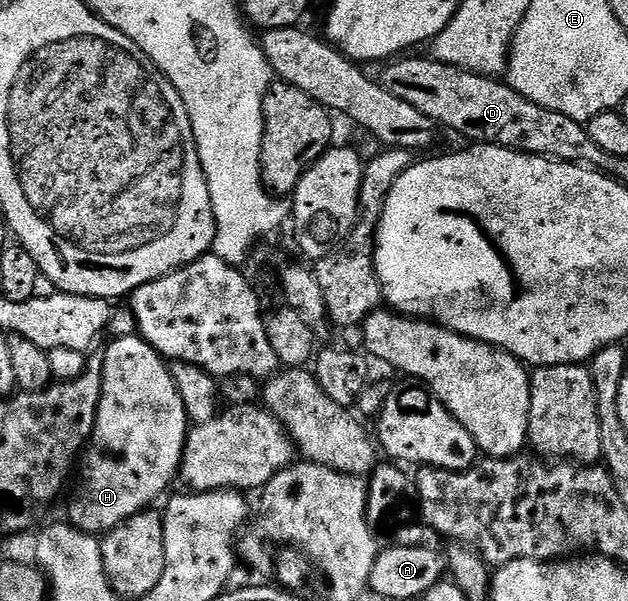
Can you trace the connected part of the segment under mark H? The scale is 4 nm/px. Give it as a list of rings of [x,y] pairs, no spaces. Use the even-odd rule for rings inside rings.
[[[131,332],[109,343],[101,357],[101,400],[95,417],[95,428],[85,450],[87,467],[83,470],[83,487],[76,492],[69,515],[71,525],[96,536],[102,536],[143,510],[154,507],[155,501],[168,493],[166,490],[170,488],[171,481],[177,478],[183,465],[183,449],[187,444],[189,429],[186,406],[171,375],[170,365],[138,333]]]

